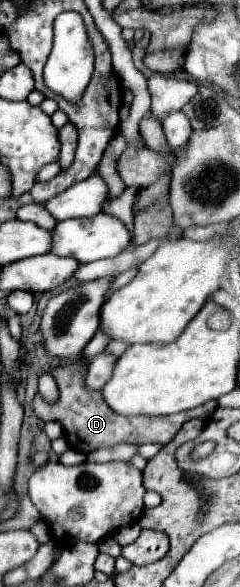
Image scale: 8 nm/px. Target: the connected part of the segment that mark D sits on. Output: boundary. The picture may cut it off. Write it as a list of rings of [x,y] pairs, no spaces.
[[[75,359],[67,365],[55,367],[51,371],[51,375],[57,381],[59,387],[59,399],[57,403],[47,403],[39,393],[33,399],[33,409],[35,415],[41,421],[59,421],[65,429],[65,437],[69,441],[69,445],[75,451],[81,453],[89,453],[93,449],[99,447],[109,447],[109,445],[117,445],[119,441],[129,441],[129,443],[169,443],[175,433],[181,429],[181,425],[189,419],[207,419],[215,409],[217,409],[217,401],[207,401],[205,405],[197,407],[197,409],[189,409],[189,411],[181,411],[181,413],[173,413],[169,417],[149,417],[149,415],[133,415],[133,417],[123,417],[119,413],[115,413],[103,399],[101,391],[91,391],[85,385],[85,377],[87,377],[87,363],[83,359]]]

